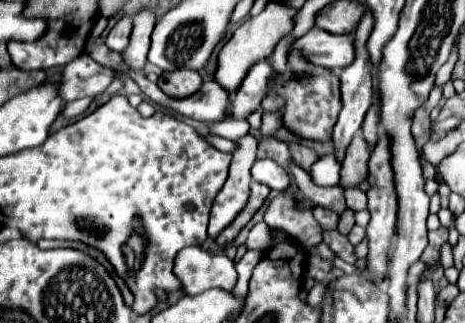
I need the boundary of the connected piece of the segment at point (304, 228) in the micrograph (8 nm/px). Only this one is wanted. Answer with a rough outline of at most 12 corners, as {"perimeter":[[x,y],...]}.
{"perimeter":[[296,195],[272,197],[264,221],[296,237],[300,247],[322,241],[312,207]]}

